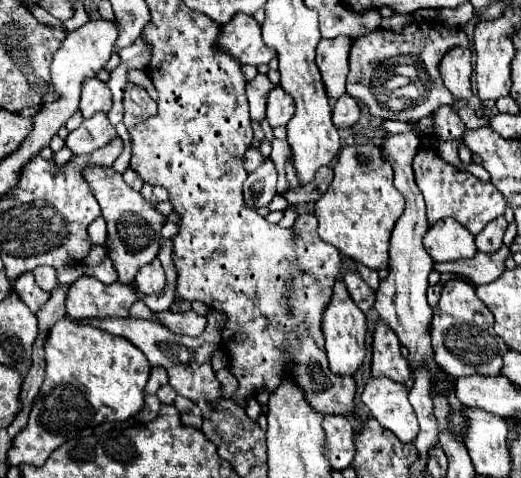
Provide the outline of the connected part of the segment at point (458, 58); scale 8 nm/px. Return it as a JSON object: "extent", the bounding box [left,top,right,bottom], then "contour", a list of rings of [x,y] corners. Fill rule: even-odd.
{"extent":[440,47,472,99],"contour":[[[452,47],[440,61],[440,75],[446,89],[454,99],[472,97],[472,51],[464,47]]]}

